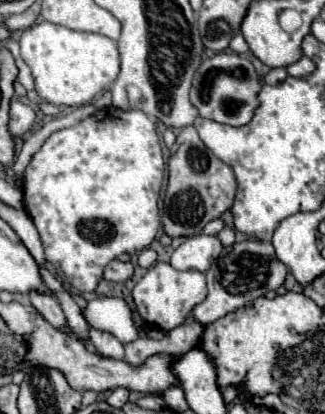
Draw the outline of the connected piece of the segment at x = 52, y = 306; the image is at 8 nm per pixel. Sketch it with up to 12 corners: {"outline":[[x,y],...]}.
{"outline":[[30,292],[32,306],[62,330],[66,318],[56,296]]}

